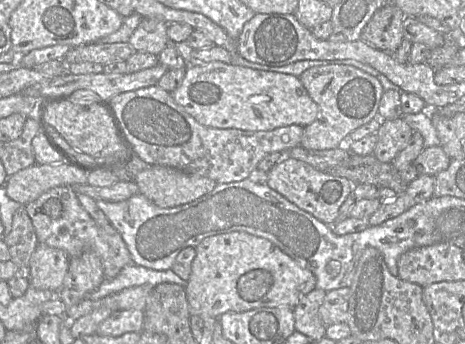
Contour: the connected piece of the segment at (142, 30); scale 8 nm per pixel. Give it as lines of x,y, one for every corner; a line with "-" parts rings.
143,18
129,39
136,52
159,55
168,45
168,23
157,18

